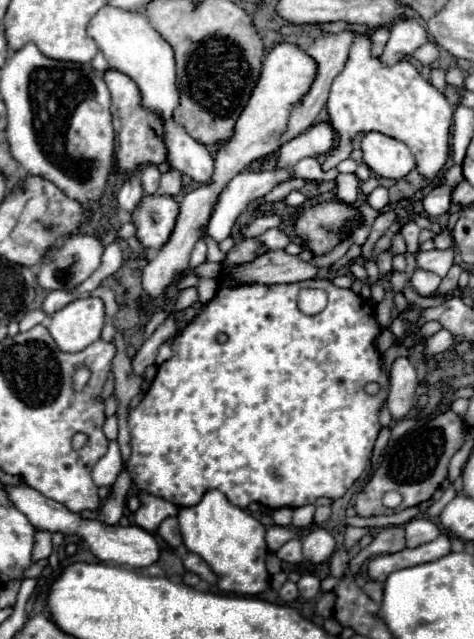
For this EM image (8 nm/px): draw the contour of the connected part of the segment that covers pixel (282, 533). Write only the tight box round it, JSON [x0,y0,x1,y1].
[266,524,301,550]

